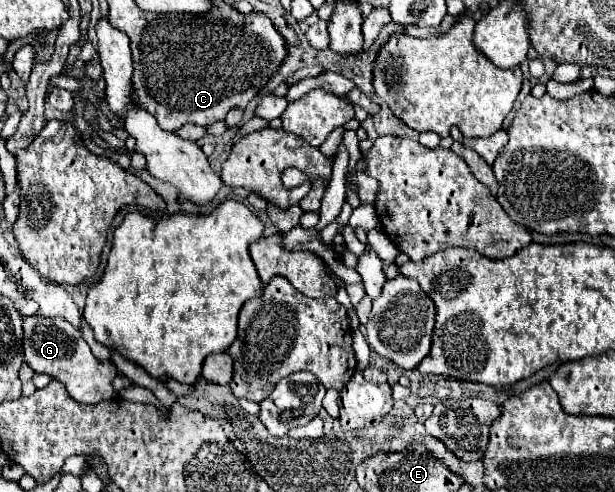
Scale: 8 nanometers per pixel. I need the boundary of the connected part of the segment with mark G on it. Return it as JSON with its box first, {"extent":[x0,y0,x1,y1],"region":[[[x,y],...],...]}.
{"extent":[25,317,117,403],"region":[[[25,317],[25,363],[29,363],[35,373],[49,373],[59,379],[69,395],[81,403],[99,403],[113,397],[111,381],[117,377],[117,367],[111,361],[101,363],[83,341],[79,329],[61,317]]]}

